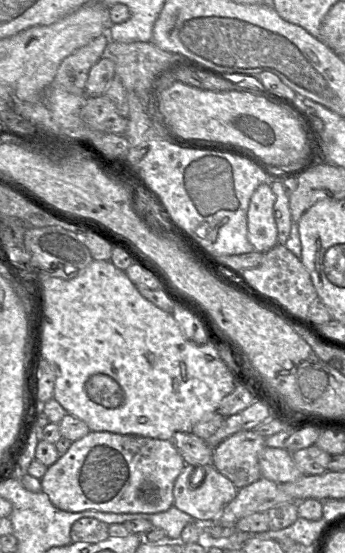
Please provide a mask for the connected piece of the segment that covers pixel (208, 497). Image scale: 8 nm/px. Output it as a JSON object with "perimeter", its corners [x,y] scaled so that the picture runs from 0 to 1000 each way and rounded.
{"perimeter":[[[539,839],[504,873],[504,915],[559,935],[574,946],[620,946],[646,919],[684,899],[687,888],[681,877],[614,839],[594,843]]]}

